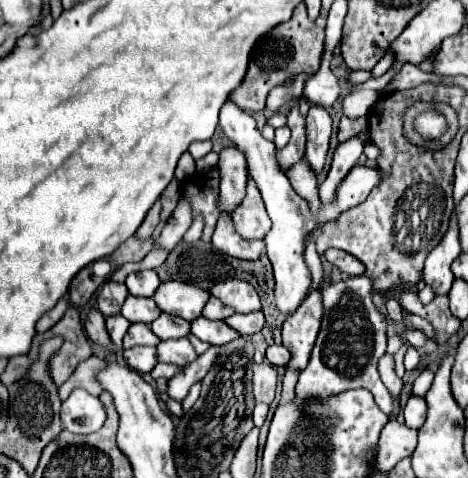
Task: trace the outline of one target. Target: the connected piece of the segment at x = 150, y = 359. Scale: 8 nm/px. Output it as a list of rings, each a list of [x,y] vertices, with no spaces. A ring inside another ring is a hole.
[[[137,346],[137,348],[129,348],[129,350],[123,350],[123,358],[125,362],[137,370],[139,374],[145,374],[145,372],[151,372],[157,364],[157,358],[155,358],[155,348],[153,346]]]

